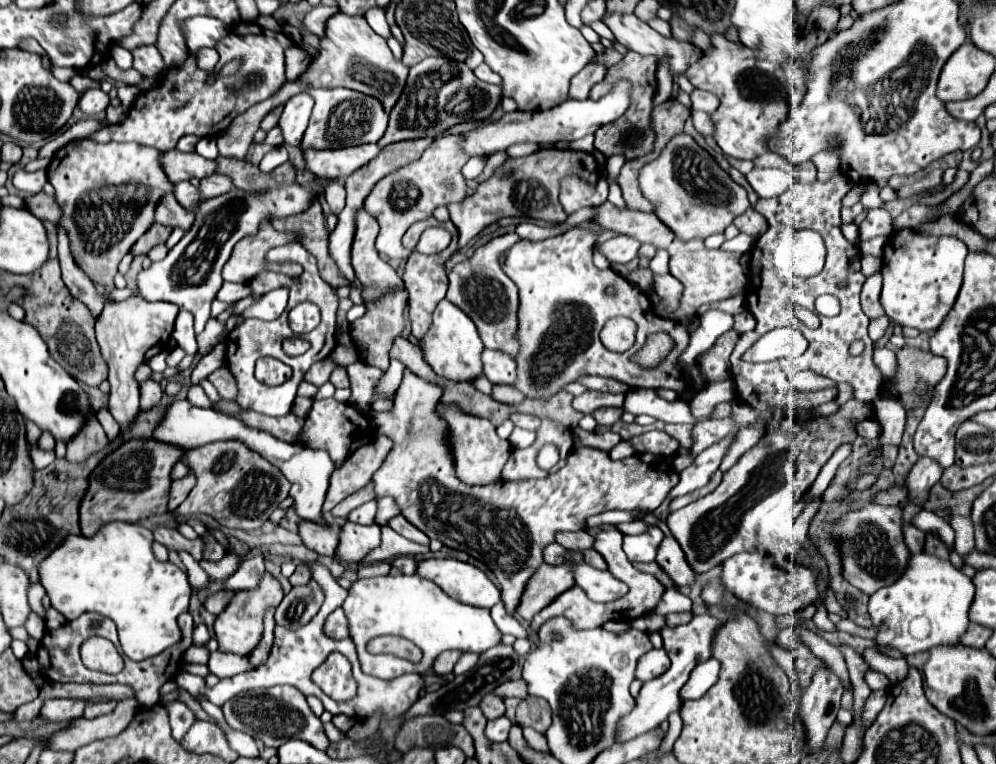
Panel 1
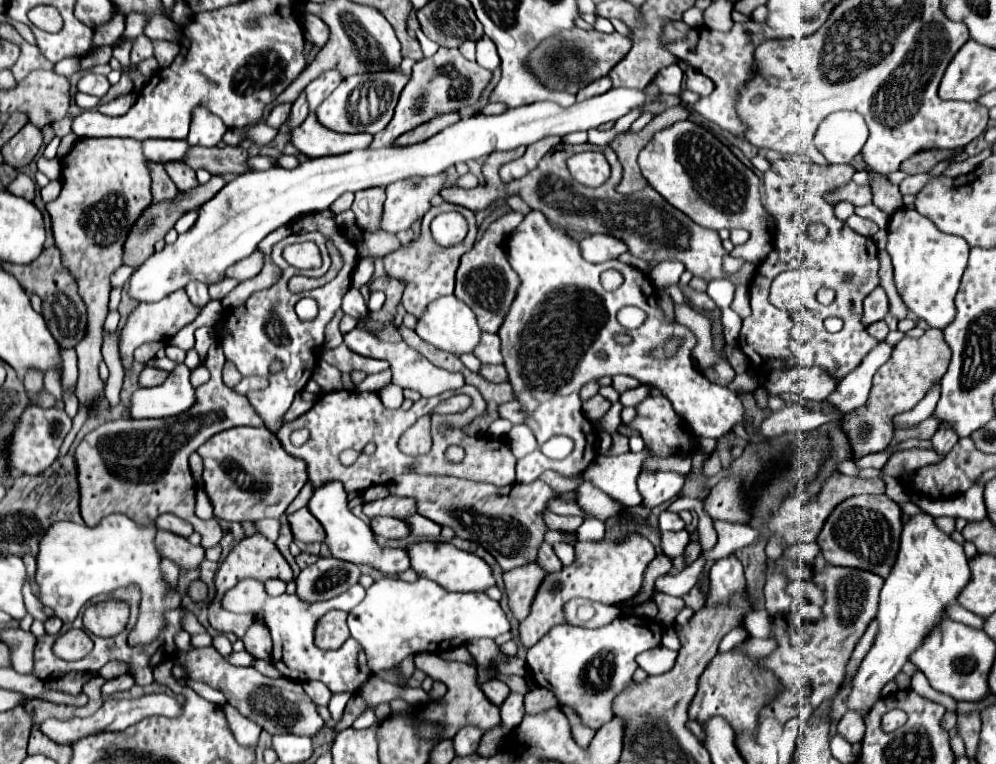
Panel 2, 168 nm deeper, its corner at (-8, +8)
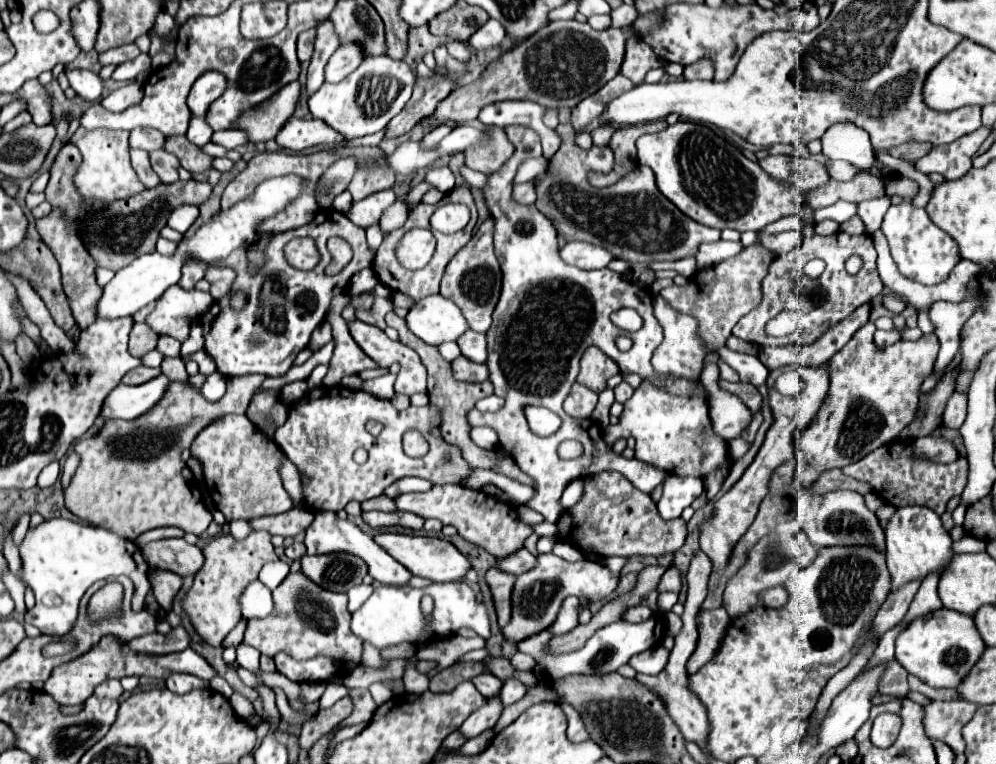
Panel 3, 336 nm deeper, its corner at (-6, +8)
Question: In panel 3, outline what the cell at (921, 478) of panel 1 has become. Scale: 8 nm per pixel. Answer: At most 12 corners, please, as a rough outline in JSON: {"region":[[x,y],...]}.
{"region":[[954,392],[944,410],[944,428],[960,428],[968,396]]}

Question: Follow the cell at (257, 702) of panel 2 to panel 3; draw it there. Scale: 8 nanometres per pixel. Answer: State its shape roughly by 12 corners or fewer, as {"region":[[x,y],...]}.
{"region":[[104,636],[56,666],[44,684],[62,706],[84,704],[108,678],[210,680],[214,668],[192,648],[152,656],[124,652]]}

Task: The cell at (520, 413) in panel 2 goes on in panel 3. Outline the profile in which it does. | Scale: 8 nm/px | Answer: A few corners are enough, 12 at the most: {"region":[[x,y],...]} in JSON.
{"region":[[488,396],[476,402],[480,412],[498,412],[502,398]]}

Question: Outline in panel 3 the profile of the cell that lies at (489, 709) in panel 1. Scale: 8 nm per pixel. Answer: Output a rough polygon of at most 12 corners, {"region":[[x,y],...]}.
{"region":[[482,672],[472,678],[472,684],[484,698],[500,692],[502,680]]}

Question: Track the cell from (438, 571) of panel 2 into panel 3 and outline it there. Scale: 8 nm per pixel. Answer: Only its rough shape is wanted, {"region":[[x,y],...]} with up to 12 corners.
{"region":[[376,534],[414,576],[458,582],[470,562],[448,540]]}

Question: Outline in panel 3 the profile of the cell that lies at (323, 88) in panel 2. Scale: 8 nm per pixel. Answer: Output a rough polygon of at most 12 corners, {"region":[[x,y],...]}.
{"region":[[358,42],[342,44],[326,66],[326,80],[340,82],[364,60]]}

